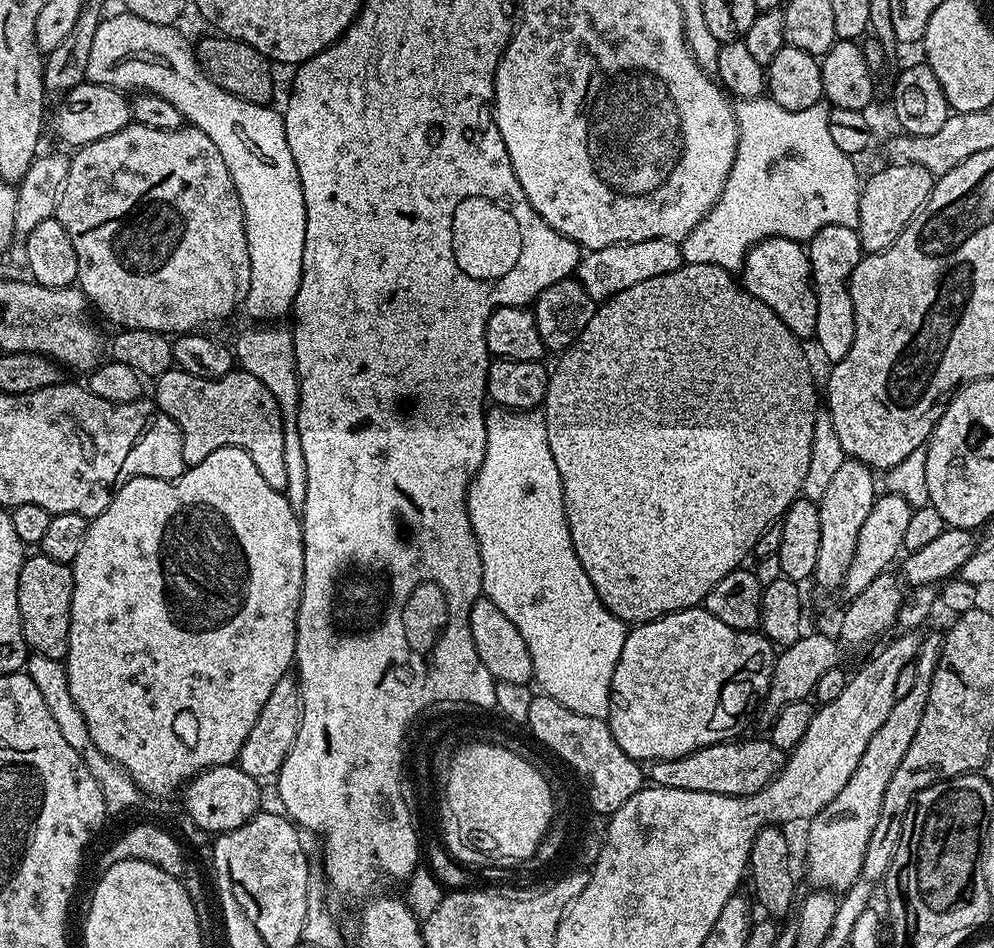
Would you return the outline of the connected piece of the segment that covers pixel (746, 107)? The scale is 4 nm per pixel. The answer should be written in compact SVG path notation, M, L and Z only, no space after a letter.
M755 98L737 99L734 107L736 110L736 129L738 130L736 157L730 166L724 189L718 200L714 202L714 206L704 215L702 222L698 222L698 226L694 226L694 230L690 230L690 234L686 239L679 241L685 264L709 264L736 274L743 269L744 259L747 258L749 250L758 242L762 242L771 236L781 236L782 238L807 242L811 240L814 234L818 234L818 230L822 230L826 226L850 226L856 229L858 226L858 206L860 205L862 176L856 173L857 161L851 156L842 154L842 150L838 150L838 145L834 143L834 138L830 135L829 105L821 102L814 106L806 106L806 110L786 110L786 106L778 106L778 102L774 102L771 98Z

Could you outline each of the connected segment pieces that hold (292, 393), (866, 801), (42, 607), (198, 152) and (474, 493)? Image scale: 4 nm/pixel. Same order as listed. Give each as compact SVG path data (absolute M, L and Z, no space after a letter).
M252 326L248 328L234 343L234 356L239 367L245 372L254 374L270 394L274 394L274 402L278 402L280 413L284 419L284 437L286 450L282 450L286 461L286 486L284 495L288 497L290 506L303 509L306 502L306 458L302 455L302 438L296 425L296 408L300 404L300 379L296 373L296 355L292 345L292 333L287 327Z
M925 635L921 639L920 653L914 661L916 677L913 688L907 694L896 697L890 714L886 714L886 722L874 730L874 738L870 738L870 743L866 745L858 770L850 774L850 782L846 782L846 786L838 790L834 802L827 804L807 825L808 849L804 852L804 860L808 863L808 880L813 889L843 894L854 881L859 880L862 858L866 858L866 842L870 842L870 834L874 834L874 826L878 823L886 786L890 786L890 778L894 778L894 770L898 770L902 754L906 754L906 750L910 750L910 742L914 742L914 733L926 710L926 698L930 698L930 682L943 645L939 635Z
M43 554L29 555L18 578L18 610L29 649L38 655L63 661L68 654L72 569Z
M129 122L122 130L106 138L98 138L98 142L77 147L75 152L76 157L73 155L68 162L70 174L66 174L66 190L62 190L62 202L58 202L54 219L62 222L62 230L66 230L66 234L70 234L70 242L74 242L74 254L78 254L76 284L97 313L100 311L120 328L187 334L197 331L201 327L199 324L207 320L226 319L235 308L243 305L250 290L250 250L246 242L242 202L238 198L238 190L234 190L234 178L230 178L230 170L226 170L226 162L222 162L222 154L218 154L218 146L214 146L214 142L210 142L202 130L191 126L158 130L154 126Z
M492 406L485 411L484 421L486 422L486 454L482 458L482 464L476 472L476 476L472 479L472 485L468 488L468 517L470 518L470 526L476 535L476 541L480 547L480 557L482 558L482 582L480 587L483 595L490 602L494 602L494 606L498 606L498 610L502 610L502 614L506 614L506 618L510 618L510 622L514 622L514 626L518 626L518 634L522 634L522 642L526 642L526 650L530 654L535 683L540 683L539 691L545 696L562 702L562 706L566 706L566 710L574 710L574 714L586 714L586 718L607 720L614 666L618 666L618 658L622 654L622 646L626 642L629 629L624 621L619 620L617 616L610 614L610 610L604 608L604 603L598 598L582 562L578 562L576 557L566 522L564 495L562 494L558 465L554 462L554 454L550 454L550 442L546 438L544 413L540 410L516 412L513 408Z

